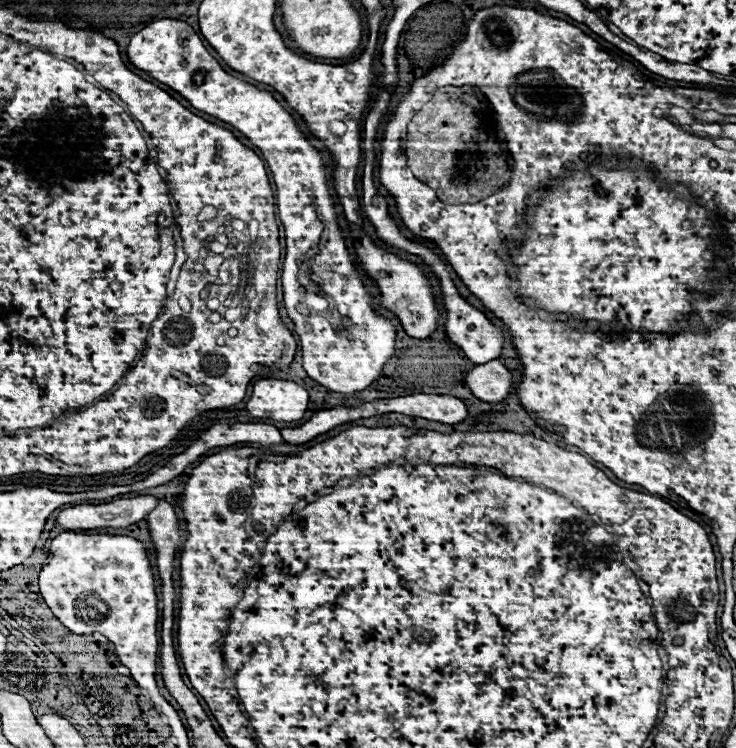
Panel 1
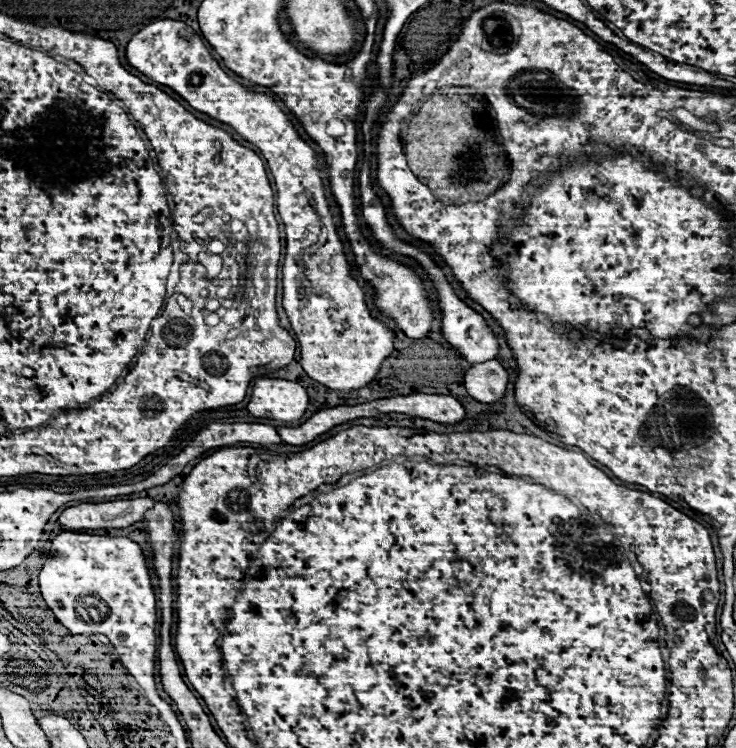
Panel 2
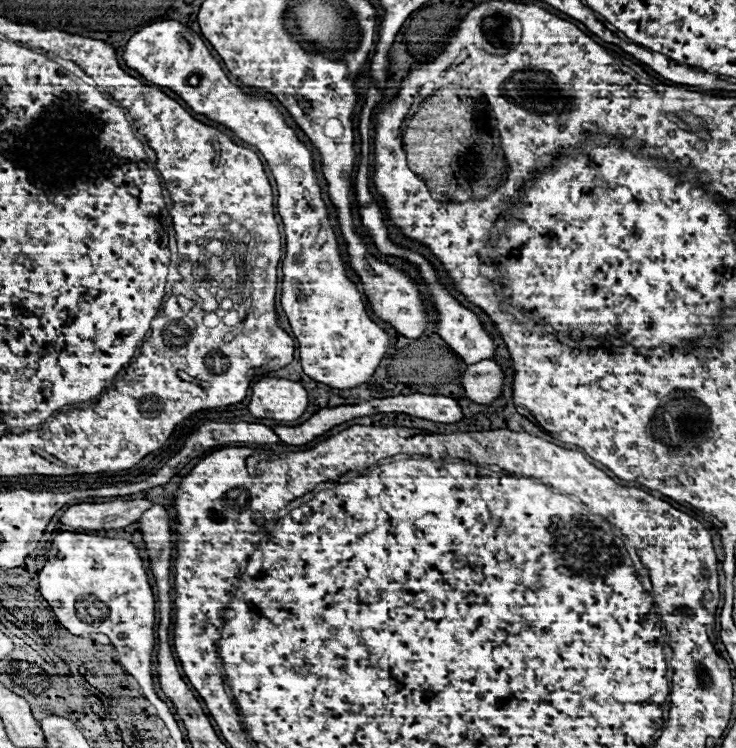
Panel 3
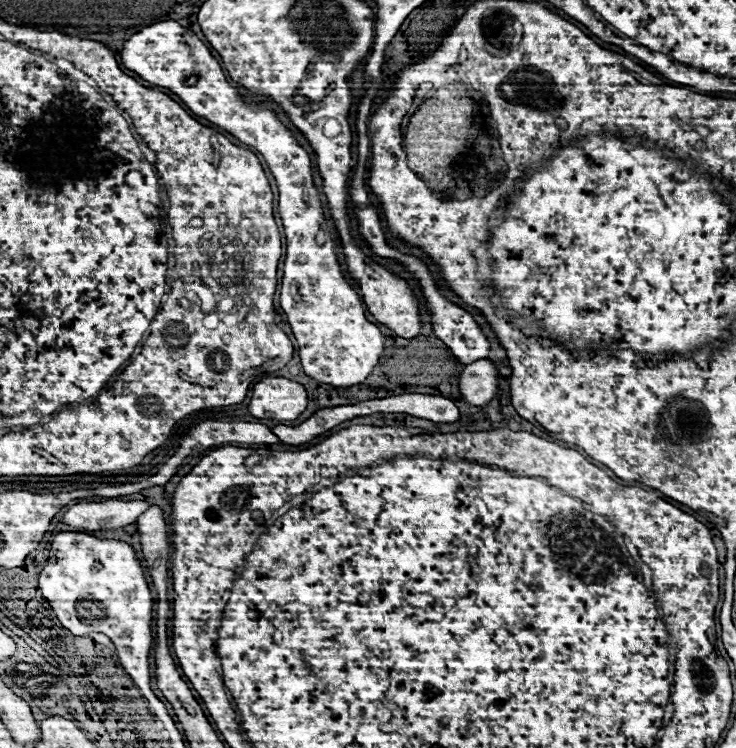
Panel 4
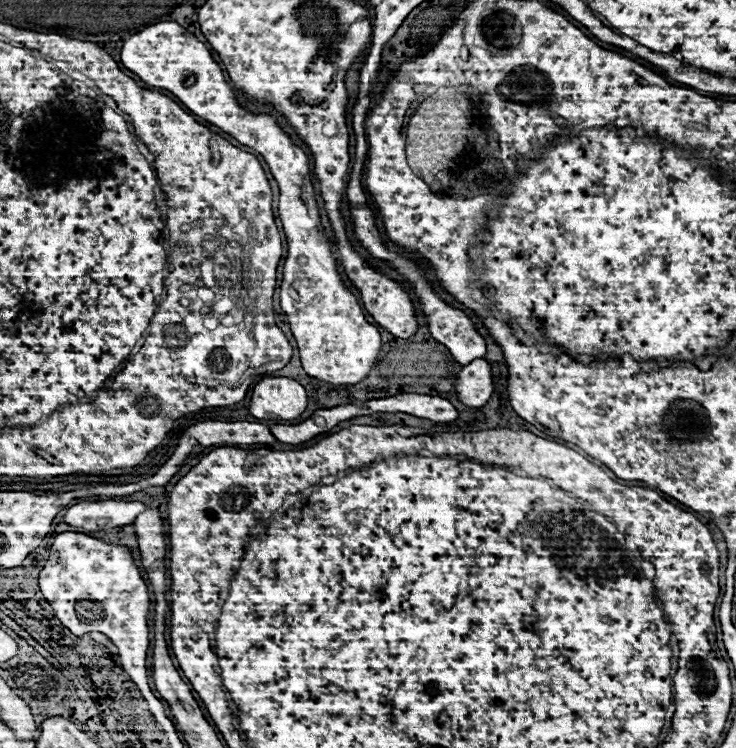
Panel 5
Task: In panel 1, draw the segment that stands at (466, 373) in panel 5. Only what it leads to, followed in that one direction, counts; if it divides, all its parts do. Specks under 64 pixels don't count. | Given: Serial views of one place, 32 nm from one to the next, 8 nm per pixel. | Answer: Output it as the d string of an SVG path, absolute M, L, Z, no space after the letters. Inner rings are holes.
M492 360L474 366L466 376L466 384L476 398L484 402L502 402L510 396L514 382L510 370L498 360Z

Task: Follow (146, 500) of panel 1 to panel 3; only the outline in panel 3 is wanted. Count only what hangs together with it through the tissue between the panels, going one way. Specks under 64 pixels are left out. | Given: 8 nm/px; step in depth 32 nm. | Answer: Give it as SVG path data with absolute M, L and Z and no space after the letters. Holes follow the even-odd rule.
M112 500L102 504L76 504L70 506L60 522L72 528L82 530L110 530L110 528L126 528L142 518L142 514L152 506L150 500Z

